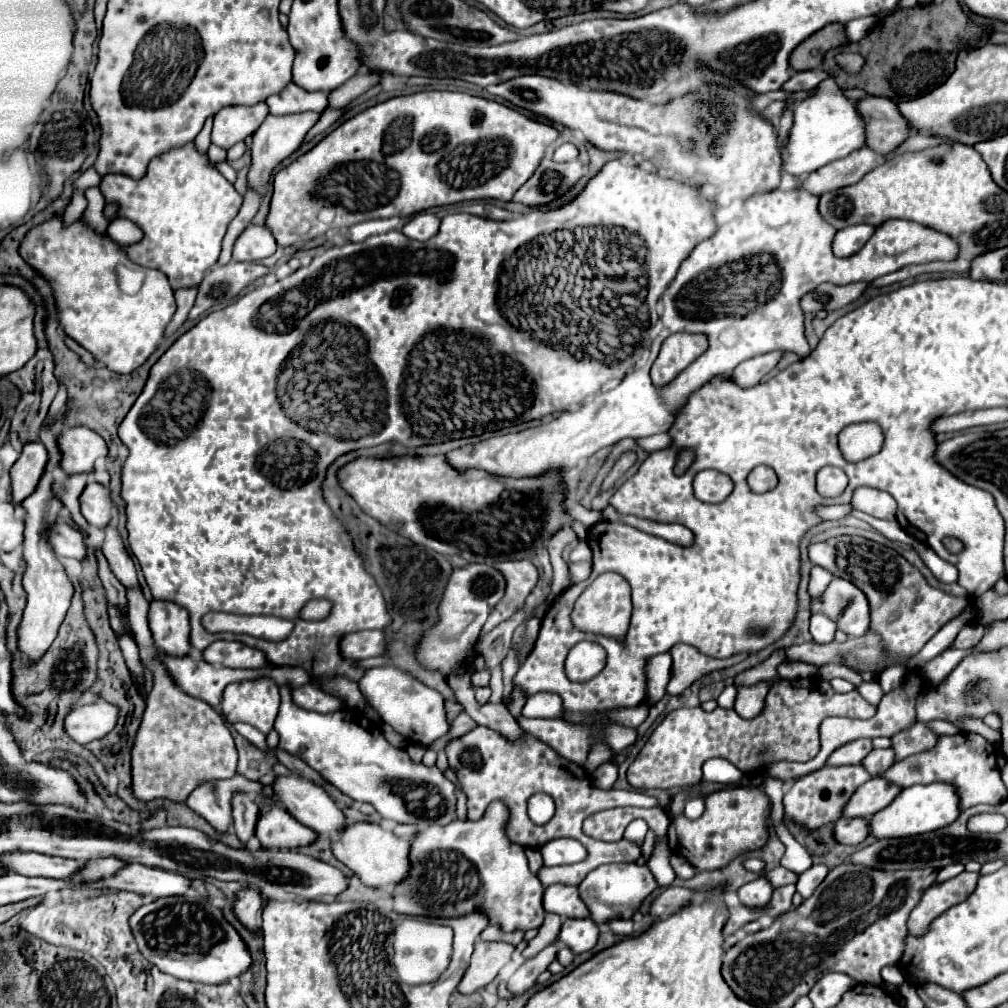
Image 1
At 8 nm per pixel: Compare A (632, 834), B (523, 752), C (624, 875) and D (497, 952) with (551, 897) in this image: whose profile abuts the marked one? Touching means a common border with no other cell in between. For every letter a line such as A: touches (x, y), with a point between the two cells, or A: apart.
A: apart
B: touches (561, 883)
C: touches (583, 902)
D: apart

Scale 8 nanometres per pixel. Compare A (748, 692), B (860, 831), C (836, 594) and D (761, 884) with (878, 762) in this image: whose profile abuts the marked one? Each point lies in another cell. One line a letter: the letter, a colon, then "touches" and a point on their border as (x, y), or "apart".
A: apart
B: apart
C: apart
D: apart

